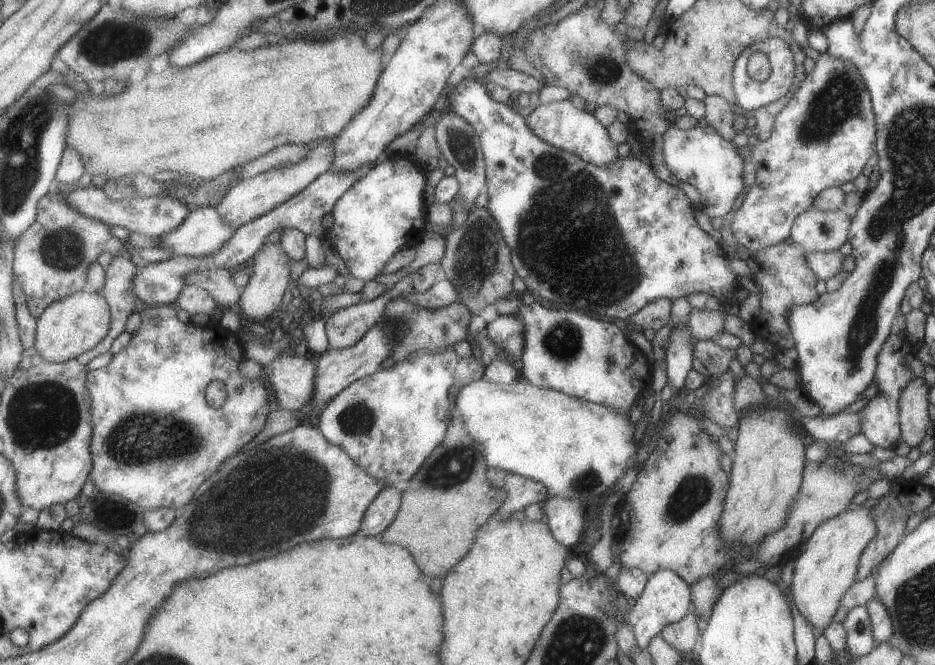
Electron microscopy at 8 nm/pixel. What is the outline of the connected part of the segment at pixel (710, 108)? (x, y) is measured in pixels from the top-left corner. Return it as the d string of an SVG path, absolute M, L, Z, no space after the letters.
M707 95L703 100L705 102L705 120L708 125L712 125L714 130L727 141L731 141L737 134L734 129L734 120L736 112L724 100L722 96Z

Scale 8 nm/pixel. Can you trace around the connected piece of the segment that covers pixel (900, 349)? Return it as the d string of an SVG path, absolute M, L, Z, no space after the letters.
M906 328L904 331L890 332L877 356L877 368L875 372L874 384L878 387L878 392L873 396L863 410L858 412L862 426L860 432L874 444L882 448L895 449L901 436L901 426L899 422L900 414L900 396L908 382L915 379L914 372L906 365L906 358L910 355L916 355L918 347L908 338Z

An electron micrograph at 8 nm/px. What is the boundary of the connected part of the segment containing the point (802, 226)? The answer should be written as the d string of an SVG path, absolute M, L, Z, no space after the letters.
M812 206L795 218L790 236L804 251L839 251L848 240L850 224L844 209L822 211Z

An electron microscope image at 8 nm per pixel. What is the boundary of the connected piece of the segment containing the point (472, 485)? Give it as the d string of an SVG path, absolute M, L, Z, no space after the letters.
M458 409L442 446L405 490L402 510L382 538L388 544L402 544L414 552L428 576L447 576L478 542L480 528L489 522L508 500L508 492L490 482L486 448L474 440Z

